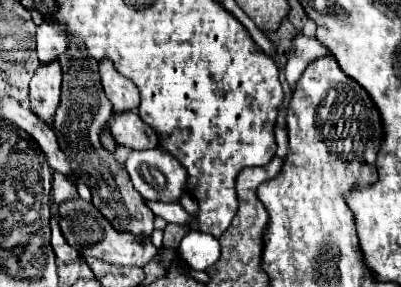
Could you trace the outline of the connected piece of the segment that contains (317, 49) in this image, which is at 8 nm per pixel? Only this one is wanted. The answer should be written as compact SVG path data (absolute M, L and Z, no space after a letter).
M298 33L292 41L292 47L288 51L288 61L286 61L286 81L290 87L300 79L302 71L318 57L328 55L328 49L322 47L322 43L316 37L308 37L304 33Z

